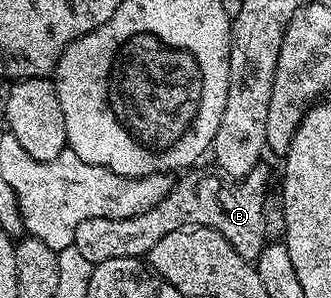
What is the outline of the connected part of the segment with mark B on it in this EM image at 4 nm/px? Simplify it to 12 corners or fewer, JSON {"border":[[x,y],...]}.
{"border":[[266,167],[235,185],[189,170],[138,217],[82,221],[93,265],[140,259],[166,233],[222,233],[243,259],[266,245]]}

